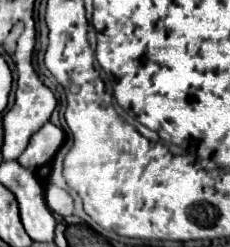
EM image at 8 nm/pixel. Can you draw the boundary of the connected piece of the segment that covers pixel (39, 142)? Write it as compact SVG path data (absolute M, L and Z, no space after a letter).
M46 122L42 126L42 130L38 130L32 138L30 138L30 144L28 148L20 154L18 162L24 166L24 168L38 168L38 166L44 166L48 164L54 154L60 150L64 142L64 132L62 128L54 126L52 122Z

